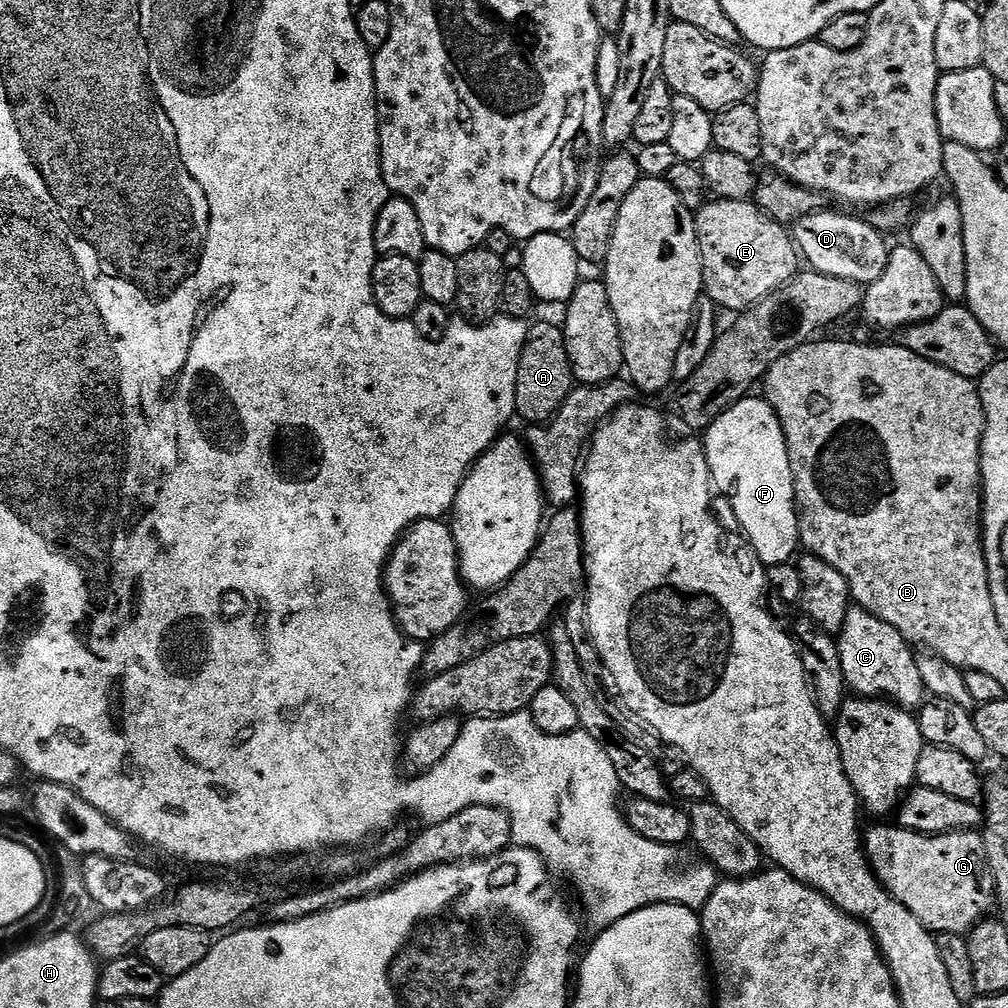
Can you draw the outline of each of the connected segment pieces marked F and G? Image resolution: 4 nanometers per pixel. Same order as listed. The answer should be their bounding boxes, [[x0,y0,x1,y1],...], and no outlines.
[[702,394,801,566],[862,822,996,936]]

